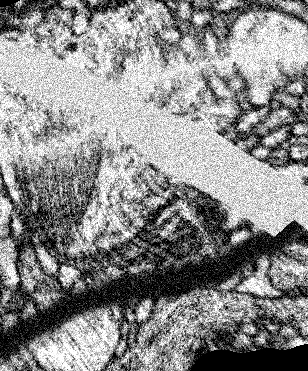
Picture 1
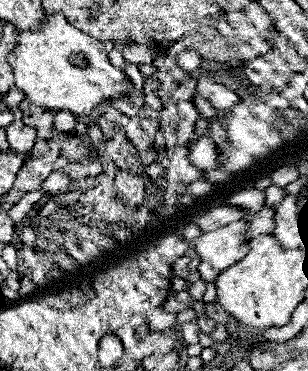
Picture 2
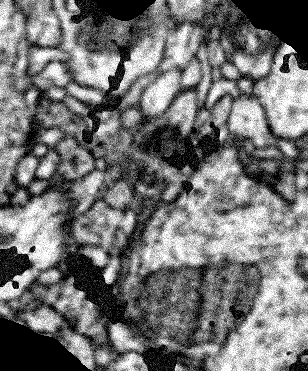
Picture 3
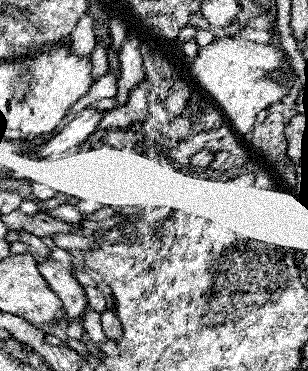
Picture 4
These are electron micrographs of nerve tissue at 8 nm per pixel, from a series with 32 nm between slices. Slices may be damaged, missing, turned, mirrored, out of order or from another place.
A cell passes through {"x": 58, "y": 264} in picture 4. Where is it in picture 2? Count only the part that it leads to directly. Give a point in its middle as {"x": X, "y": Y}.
{"x": 219, "y": 248}

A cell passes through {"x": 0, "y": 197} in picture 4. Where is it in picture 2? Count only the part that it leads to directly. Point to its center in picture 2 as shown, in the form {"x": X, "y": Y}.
{"x": 281, "y": 177}

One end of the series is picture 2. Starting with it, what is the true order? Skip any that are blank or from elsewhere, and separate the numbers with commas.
2, 3, 1, 4

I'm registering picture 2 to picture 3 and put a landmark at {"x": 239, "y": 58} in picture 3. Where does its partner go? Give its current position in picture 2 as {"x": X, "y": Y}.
{"x": 292, "y": 205}

